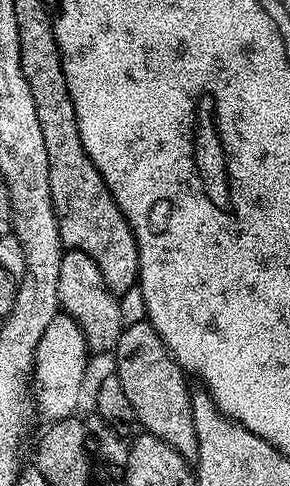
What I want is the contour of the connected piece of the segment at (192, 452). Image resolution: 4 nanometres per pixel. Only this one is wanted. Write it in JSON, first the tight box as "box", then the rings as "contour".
{"box":[113,320,199,462],"contour":[[[146,320],[126,325],[115,347],[113,359],[114,375],[119,377],[121,387],[133,405],[140,429],[146,435],[161,438],[166,444],[173,446],[173,450],[177,450],[177,454],[181,454],[189,462],[194,461],[199,454],[199,443],[197,430],[193,426],[192,389],[187,388],[188,377],[179,363],[171,357],[171,352],[155,327]]]}

